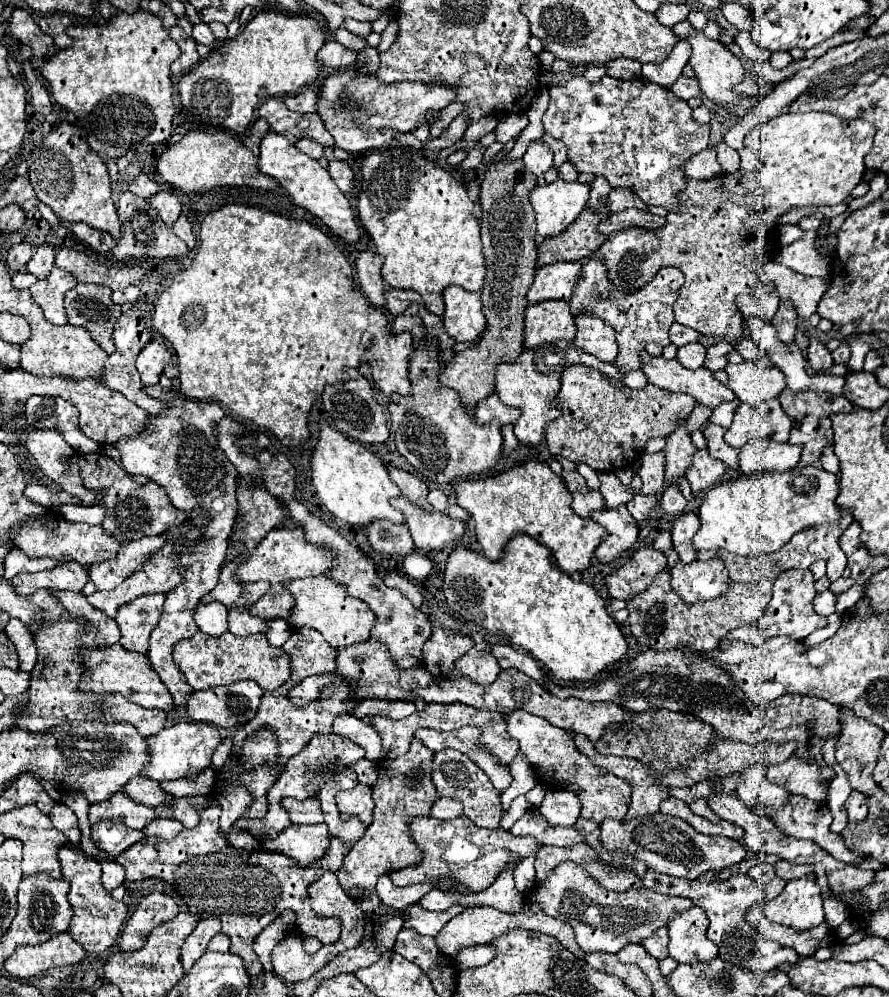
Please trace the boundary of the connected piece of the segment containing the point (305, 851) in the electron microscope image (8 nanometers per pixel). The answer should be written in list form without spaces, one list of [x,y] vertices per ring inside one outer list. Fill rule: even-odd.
[[[292,824],[284,832],[278,834],[278,838],[270,842],[262,842],[262,850],[272,850],[280,854],[288,854],[294,860],[298,860],[300,866],[308,866],[314,862],[314,858],[320,858],[326,852],[326,846],[330,842],[326,824],[320,826],[300,826]]]

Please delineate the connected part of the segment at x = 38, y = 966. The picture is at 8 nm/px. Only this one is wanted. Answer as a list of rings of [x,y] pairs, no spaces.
[[[62,932],[42,946],[18,946],[18,950],[4,962],[4,970],[14,978],[28,980],[56,966],[80,964],[86,956],[86,950],[74,942],[70,932]]]

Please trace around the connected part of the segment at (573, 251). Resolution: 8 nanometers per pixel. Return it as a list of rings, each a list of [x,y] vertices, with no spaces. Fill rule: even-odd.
[[[582,210],[582,214],[576,218],[574,224],[570,224],[558,238],[546,238],[538,246],[538,266],[554,264],[558,260],[562,262],[574,262],[584,260],[588,254],[594,254],[602,242],[606,242],[606,236],[598,234],[598,222],[608,216],[608,210],[604,212],[592,212]]]

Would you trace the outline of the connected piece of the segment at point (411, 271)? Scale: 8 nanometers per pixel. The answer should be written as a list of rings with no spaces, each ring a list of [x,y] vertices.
[[[392,146],[368,154],[362,164],[362,190],[358,194],[358,212],[364,228],[376,244],[376,252],[384,256],[384,282],[388,282],[392,288],[418,292],[432,314],[444,316],[442,292],[450,284],[462,286],[470,292],[482,290],[484,256],[480,244],[480,224],[472,214],[474,202],[468,198],[464,182],[456,180],[452,172],[426,160],[420,150]]]

